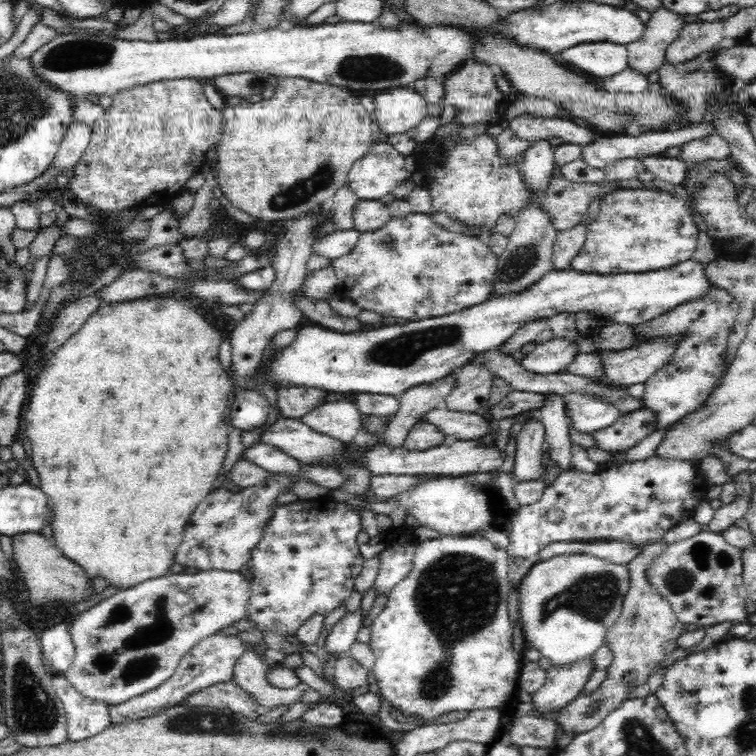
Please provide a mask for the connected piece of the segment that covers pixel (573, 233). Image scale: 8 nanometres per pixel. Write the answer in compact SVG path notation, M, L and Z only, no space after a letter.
M576 225L574 228L557 232L557 239L554 243L553 258L550 265L554 270L568 269L572 261L582 248L586 240L586 225Z

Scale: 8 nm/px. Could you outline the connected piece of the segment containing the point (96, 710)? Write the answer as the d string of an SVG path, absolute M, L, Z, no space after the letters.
M57 674L51 683L65 706L69 740L76 742L91 738L110 725L109 706L106 703L96 703L82 696L64 674Z

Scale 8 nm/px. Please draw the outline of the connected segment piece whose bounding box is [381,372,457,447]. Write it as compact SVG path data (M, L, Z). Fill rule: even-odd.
M456 372L446 374L434 382L408 388L406 392L397 396L398 410L386 427L381 443L392 447L404 444L406 432L414 426L414 423L420 421L424 412L430 412L432 408L436 408L440 402L445 400L454 388L456 379Z

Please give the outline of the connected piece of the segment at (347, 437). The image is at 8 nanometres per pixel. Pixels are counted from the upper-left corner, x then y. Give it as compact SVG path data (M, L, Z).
M350 399L322 403L302 414L300 420L314 432L348 445L359 433L361 412Z

